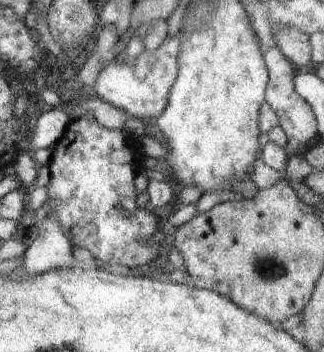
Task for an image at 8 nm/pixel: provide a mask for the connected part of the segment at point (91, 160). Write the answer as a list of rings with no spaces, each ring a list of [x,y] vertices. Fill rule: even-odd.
[[[89,115],[79,118],[78,120],[71,121],[71,123],[68,125],[65,135],[63,135],[63,137],[58,141],[57,145],[55,145],[53,149],[53,155],[50,164],[48,165],[50,171],[50,182],[47,186],[49,187],[50,197],[48,198],[47,202],[49,202],[51,199],[59,199],[59,201],[62,201],[62,203],[50,207],[51,209],[48,211],[47,216],[56,217],[59,220],[59,223],[62,225],[62,232],[68,237],[71,247],[73,245],[85,247],[85,249],[88,249],[92,253],[94,258],[104,261],[105,265],[107,266],[111,265],[112,263],[118,263],[119,265],[125,265],[125,267],[134,269],[139,266],[147,265],[149,262],[155,260],[158,256],[158,251],[161,245],[165,244],[155,243],[152,241],[153,233],[158,231],[161,227],[163,215],[161,214],[160,210],[153,209],[150,206],[141,211],[137,211],[135,200],[137,199],[138,193],[136,192],[135,178],[137,173],[142,171],[140,162],[143,156],[138,149],[138,145],[135,142],[135,139],[129,137],[122,129],[105,129],[104,127],[101,127],[97,121],[95,121],[95,119]],[[119,209],[128,209],[130,212],[133,212],[133,215],[127,217],[123,216],[119,213]]]

